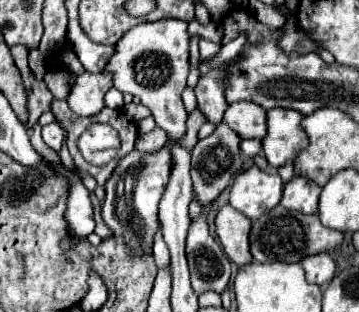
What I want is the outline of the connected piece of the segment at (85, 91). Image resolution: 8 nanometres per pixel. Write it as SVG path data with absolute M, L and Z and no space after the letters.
M84 71L68 95L68 105L80 117L96 115L104 107L104 95L112 89L114 77L110 73L88 73Z

